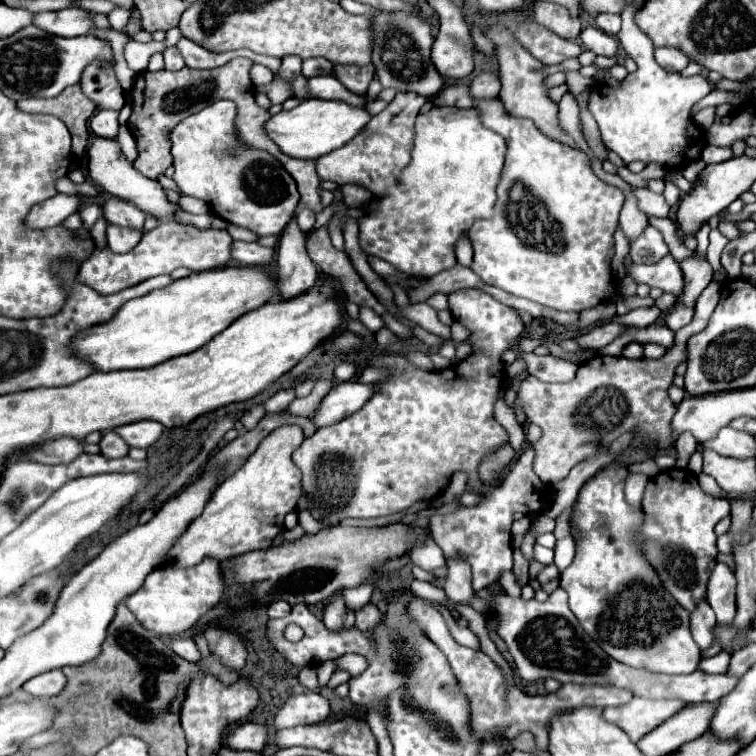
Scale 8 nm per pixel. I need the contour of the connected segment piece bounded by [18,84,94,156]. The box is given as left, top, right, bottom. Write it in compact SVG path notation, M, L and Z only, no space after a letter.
M80 84L66 88L60 96L50 100L38 100L38 98L20 100L18 108L32 114L52 114L60 118L72 134L72 154L74 156L84 154L90 140L88 120L94 112L90 112L90 104L84 104L84 94Z

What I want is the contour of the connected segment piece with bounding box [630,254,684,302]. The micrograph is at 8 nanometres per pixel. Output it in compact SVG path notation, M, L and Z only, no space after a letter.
M670 254L656 264L634 264L630 268L630 276L634 276L638 284L648 284L674 294L676 302L680 302L678 298L684 292L684 276L680 264Z

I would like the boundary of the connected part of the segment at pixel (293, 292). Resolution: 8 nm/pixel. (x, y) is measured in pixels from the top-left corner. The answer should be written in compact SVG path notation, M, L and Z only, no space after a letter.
M294 212L294 216L286 224L278 240L276 270L278 270L278 290L282 300L294 298L306 292L308 288L314 286L318 278L318 268L306 252L306 246L304 246L306 234L298 228L296 214L298 212Z

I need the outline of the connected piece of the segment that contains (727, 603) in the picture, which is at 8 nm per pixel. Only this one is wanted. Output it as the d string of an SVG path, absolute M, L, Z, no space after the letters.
M718 562L708 582L708 604L716 612L718 624L730 624L736 616L736 576L724 564Z

